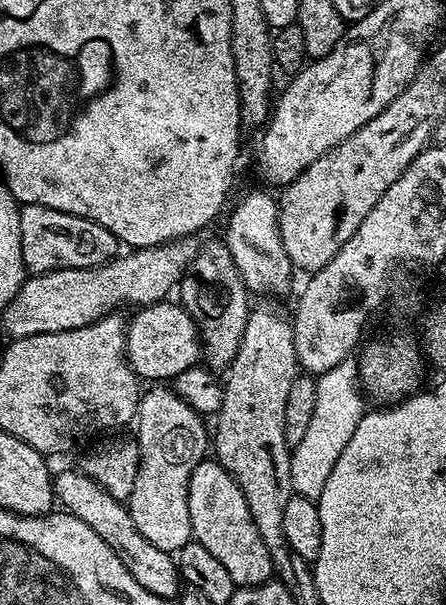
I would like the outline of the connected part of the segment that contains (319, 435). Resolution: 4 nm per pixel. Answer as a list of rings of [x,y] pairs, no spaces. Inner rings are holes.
[[[349,358],[334,366],[334,370],[326,370],[315,377],[315,382],[318,386],[318,402],[314,406],[314,418],[310,418],[310,427],[306,429],[302,442],[291,449],[292,486],[295,495],[319,501],[322,486],[326,486],[330,470],[334,470],[342,450],[346,450],[346,442],[350,442],[358,422],[364,417],[366,405],[362,395],[360,370],[355,359]]]

